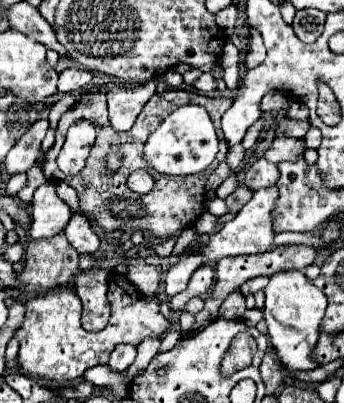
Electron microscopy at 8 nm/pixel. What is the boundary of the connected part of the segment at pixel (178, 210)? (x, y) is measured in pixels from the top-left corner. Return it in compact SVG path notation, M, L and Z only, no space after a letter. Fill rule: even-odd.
M167 90L163 94L155 94L149 98L149 102L145 104L145 108L141 110L137 122L133 124L131 130L127 132L115 132L108 118L106 95L99 92L97 96L93 96L91 100L81 100L77 102L73 108L69 108L59 124L57 124L57 140L55 146L47 152L45 156L45 164L43 164L43 172L47 176L47 180L65 180L69 186L75 188L77 198L79 198L79 210L97 226L101 226L105 232L113 232L113 230L123 230L123 232L147 232L153 238L175 238L179 236L187 226L191 226L197 218L199 212L205 208L205 180L213 174L213 166L209 166L205 172L192 174L187 176L161 176L157 172L153 172L143 160L141 160L141 146L147 140L149 132L153 132L153 128L169 114L173 112L177 106L181 104L201 104L203 108L207 108L215 128L217 128L217 136L219 136L219 156L215 158L215 162L219 164L225 156L225 152L229 150L229 144L223 138L221 132L221 116L225 114L225 110L231 106L233 98L229 96L219 96L219 98L209 98L209 96L199 96L195 92L189 90ZM75 120L89 120L97 128L97 140L90 150L89 158L87 158L85 168L77 174L77 176L65 176L59 166L57 166L57 154L64 144L65 137L69 126ZM111 150L117 150L121 154L121 166L117 172L109 172L107 170L107 154L111 154ZM135 170L147 170L153 180L155 186L149 194L137 194L133 190L129 190L127 186L127 178L129 174L133 174Z

